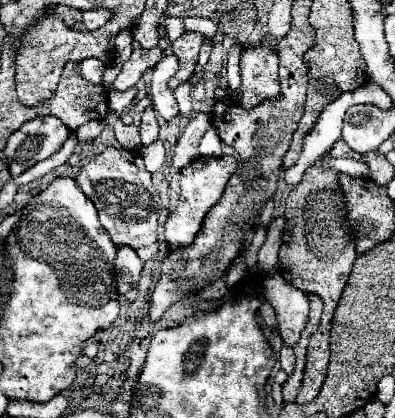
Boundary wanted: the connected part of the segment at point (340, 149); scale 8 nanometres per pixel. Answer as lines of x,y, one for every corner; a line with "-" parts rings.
338,139
338,141
334,143
334,147
330,149
330,155
332,155
332,157
352,157
352,159
362,159
360,153
354,153
354,151
348,149
348,145
346,145
344,139

